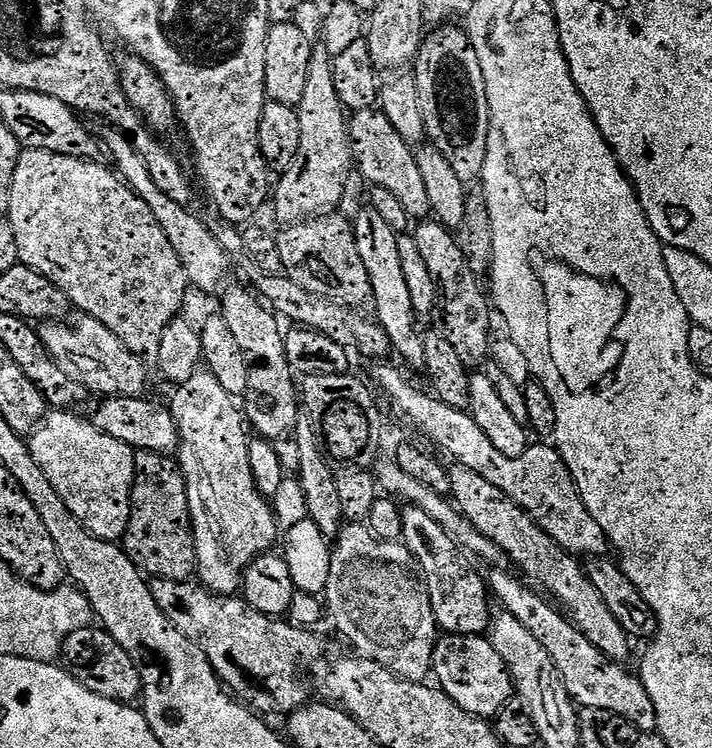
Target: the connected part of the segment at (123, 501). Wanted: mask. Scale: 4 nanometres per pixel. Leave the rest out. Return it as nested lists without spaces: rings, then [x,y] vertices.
[[[52,410],[39,421],[36,433],[28,440],[28,449],[32,452],[34,462],[46,473],[49,480],[66,502],[66,506],[82,522],[88,531],[98,538],[120,542],[127,537],[128,523],[132,521],[132,490],[136,487],[137,449],[118,438],[110,438],[91,419],[83,420],[72,410]]]

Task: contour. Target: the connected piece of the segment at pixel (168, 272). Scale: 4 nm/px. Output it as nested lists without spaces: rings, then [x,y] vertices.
[[[30,148],[21,151],[20,161],[16,167],[14,182],[12,183],[12,204],[14,205],[14,212],[16,208],[17,216],[12,220],[12,225],[14,226],[16,241],[19,244],[20,263],[25,264],[27,268],[33,268],[35,272],[42,273],[47,280],[54,282],[54,286],[62,289],[75,307],[77,304],[84,311],[85,317],[102,322],[111,332],[118,334],[118,338],[131,352],[136,353],[137,356],[148,358],[151,357],[151,352],[152,355],[159,353],[165,330],[168,329],[173,320],[181,315],[180,307],[184,304],[184,295],[187,294],[188,290],[190,291],[190,283],[174,246],[167,240],[162,226],[151,213],[150,206],[132,187],[125,184],[111,167],[108,167],[109,169],[103,168],[102,165],[95,164],[96,162],[92,158],[67,156],[66,154],[51,152],[45,148]]]

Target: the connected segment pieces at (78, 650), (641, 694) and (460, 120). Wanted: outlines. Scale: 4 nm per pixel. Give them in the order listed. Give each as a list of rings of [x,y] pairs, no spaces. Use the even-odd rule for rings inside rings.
[[[89,626],[72,634],[64,644],[62,656],[68,659],[67,667],[72,675],[94,690],[94,694],[102,694],[122,704],[132,704],[136,699],[141,699],[144,677],[140,665],[130,658],[130,654],[118,642],[114,642],[112,635],[105,632],[103,627]]]
[[[496,572],[492,580],[490,576],[490,588],[491,591],[492,588],[496,591],[497,598],[504,603],[501,604],[503,611],[518,618],[518,622],[522,622],[522,626],[526,626],[526,630],[530,630],[530,634],[534,634],[534,638],[538,638],[548,651],[552,667],[573,701],[581,709],[593,708],[594,711],[600,712],[596,714],[620,716],[641,732],[653,731],[656,727],[654,702],[639,675],[635,671],[623,672],[620,669],[623,667],[617,661],[601,654],[559,607],[549,603],[539,591],[531,592],[527,588],[529,585],[523,579],[520,580],[515,580],[508,572]]]
[[[440,26],[424,37],[414,64],[416,83],[414,88],[420,93],[422,118],[425,120],[425,134],[431,147],[441,152],[442,157],[450,162],[451,169],[465,186],[479,181],[486,166],[486,142],[488,141],[488,99],[486,82],[482,78],[482,66],[474,50],[467,31],[460,26]]]

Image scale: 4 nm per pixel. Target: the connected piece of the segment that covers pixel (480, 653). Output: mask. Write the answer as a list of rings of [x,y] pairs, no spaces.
[[[452,634],[447,639],[448,645],[445,648],[443,645],[442,651],[438,650],[432,655],[434,676],[435,679],[440,679],[439,687],[451,700],[458,702],[462,710],[470,714],[485,718],[499,716],[511,701],[508,699],[514,696],[512,673],[509,672],[508,664],[502,658],[502,654],[494,650],[491,639],[480,634],[475,636]]]

